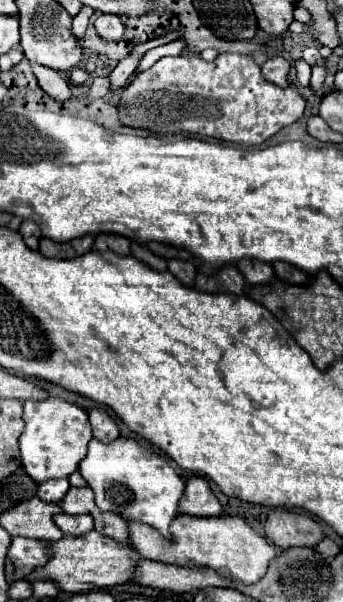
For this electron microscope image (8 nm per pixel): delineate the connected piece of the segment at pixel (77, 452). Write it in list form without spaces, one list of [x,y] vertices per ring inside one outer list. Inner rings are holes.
[[[50,397],[44,401],[26,401],[22,419],[26,427],[20,435],[20,453],[26,473],[36,483],[72,475],[78,469],[78,463],[86,457],[88,441],[92,439],[92,429],[86,411],[64,399]]]

